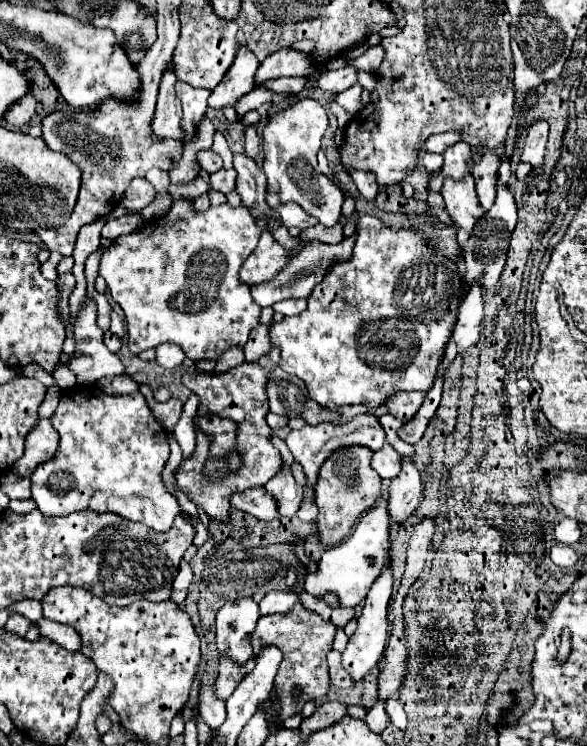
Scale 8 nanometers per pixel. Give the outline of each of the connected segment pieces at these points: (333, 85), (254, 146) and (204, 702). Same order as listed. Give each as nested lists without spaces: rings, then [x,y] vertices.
[[[348,65],[338,71],[326,71],[320,75],[320,89],[330,91],[330,93],[340,93],[352,87],[358,81],[358,69]]]
[[[248,125],[246,127],[246,155],[254,157],[260,151],[260,137],[256,135],[256,127]]]
[[[202,683],[202,689],[200,689],[200,715],[204,717],[204,721],[214,729],[214,727],[220,727],[224,723],[224,717],[226,717],[226,707],[222,701],[218,701],[214,697],[214,685],[212,683]]]

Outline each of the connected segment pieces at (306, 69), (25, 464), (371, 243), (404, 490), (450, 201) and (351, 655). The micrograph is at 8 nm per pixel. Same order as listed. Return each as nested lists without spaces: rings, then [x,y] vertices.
[[[282,49],[276,51],[272,55],[268,55],[256,75],[254,75],[254,85],[262,85],[270,79],[278,79],[278,77],[294,77],[294,75],[302,75],[302,77],[310,77],[316,73],[316,67],[312,65],[308,53],[300,53],[294,49]]]
[[[42,419],[34,427],[36,429],[26,437],[24,457],[14,465],[14,471],[22,477],[30,477],[34,469],[44,461],[50,461],[58,449],[58,431],[52,427],[50,419]]]
[[[364,215],[358,221],[356,233],[358,233],[358,241],[354,245],[352,261],[332,267],[332,273],[328,273],[328,277],[324,277],[324,281],[320,285],[316,285],[316,289],[312,291],[312,297],[308,297],[308,309],[300,315],[284,317],[280,323],[270,325],[272,345],[280,347],[280,355],[282,355],[280,367],[284,371],[300,377],[306,383],[308,395],[314,397],[314,401],[318,401],[322,407],[328,407],[330,411],[338,411],[344,405],[366,405],[370,409],[376,409],[380,405],[386,405],[388,397],[392,397],[398,391],[424,391],[424,393],[428,393],[430,387],[434,385],[436,375],[438,375],[438,367],[442,363],[446,343],[454,331],[458,307],[460,307],[460,299],[462,299],[462,277],[460,277],[456,263],[452,263],[448,257],[438,255],[438,249],[432,249],[428,245],[428,241],[422,237],[422,233],[418,233],[418,229],[396,229],[394,233],[390,233],[390,229],[380,223],[380,219]]]
[[[410,459],[402,461],[402,471],[396,479],[390,481],[390,519],[394,523],[404,523],[420,507],[422,499],[422,479],[420,471]]]
[[[466,177],[464,181],[448,181],[448,185],[442,189],[442,197],[454,225],[472,233],[474,225],[484,215],[484,209],[480,207],[478,195],[474,191],[472,177]]]
[[[390,559],[386,561],[382,573],[378,575],[378,579],[372,583],[368,595],[366,595],[366,601],[364,601],[364,607],[362,607],[362,613],[358,617],[358,629],[356,633],[350,637],[348,641],[348,647],[346,651],[342,653],[342,665],[344,669],[348,671],[348,675],[352,677],[354,683],[362,681],[364,675],[378,663],[378,659],[382,657],[382,651],[386,647],[386,641],[388,641],[388,601],[390,601],[390,595],[392,595],[392,563]]]

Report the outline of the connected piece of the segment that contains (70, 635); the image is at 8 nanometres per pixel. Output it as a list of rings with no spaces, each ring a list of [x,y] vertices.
[[[44,617],[37,621],[36,625],[42,637],[48,637],[54,643],[60,643],[64,649],[68,649],[68,651],[78,651],[80,649],[80,637],[68,625],[62,625]]]

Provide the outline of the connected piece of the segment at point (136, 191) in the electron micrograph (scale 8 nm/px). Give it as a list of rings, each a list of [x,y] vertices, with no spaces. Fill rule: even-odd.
[[[134,179],[128,185],[128,189],[126,189],[124,197],[122,197],[122,205],[132,209],[132,211],[140,211],[146,205],[150,205],[154,201],[154,197],[156,197],[156,191],[146,179]]]

